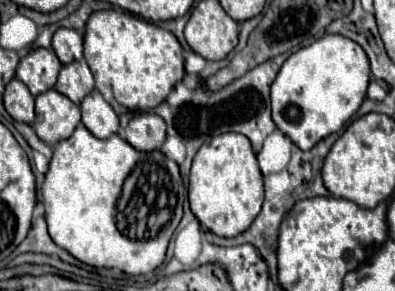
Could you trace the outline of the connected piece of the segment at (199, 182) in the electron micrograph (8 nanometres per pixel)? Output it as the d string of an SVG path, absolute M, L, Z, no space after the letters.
M221 133L197 151L189 175L189 205L201 225L219 237L235 237L253 223L263 205L263 175L245 135Z

